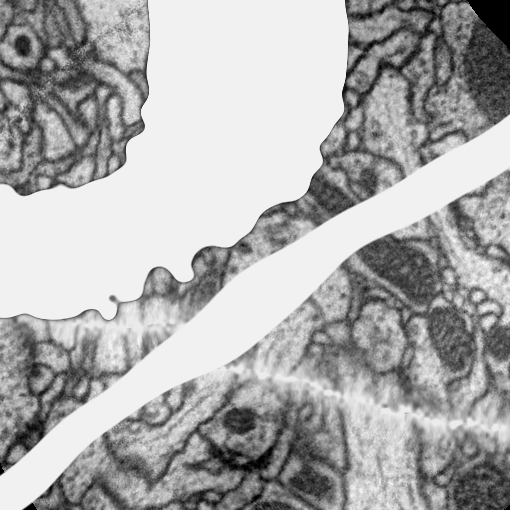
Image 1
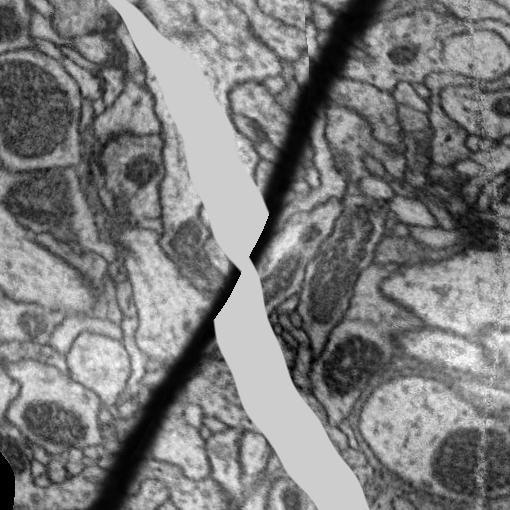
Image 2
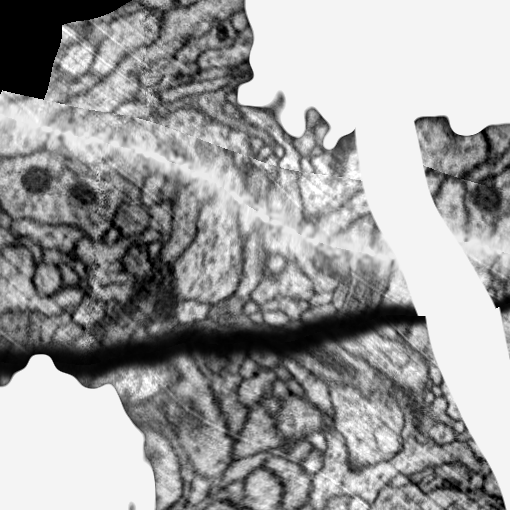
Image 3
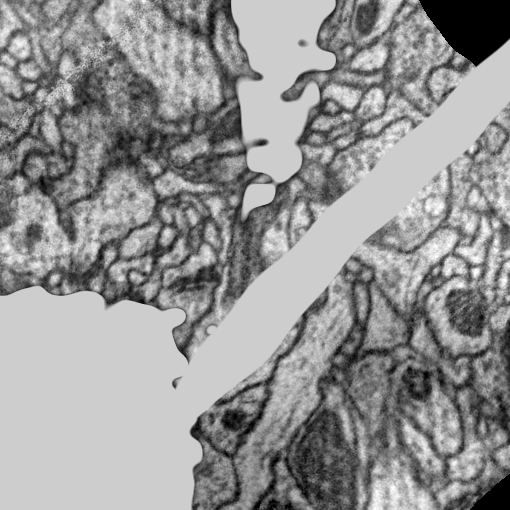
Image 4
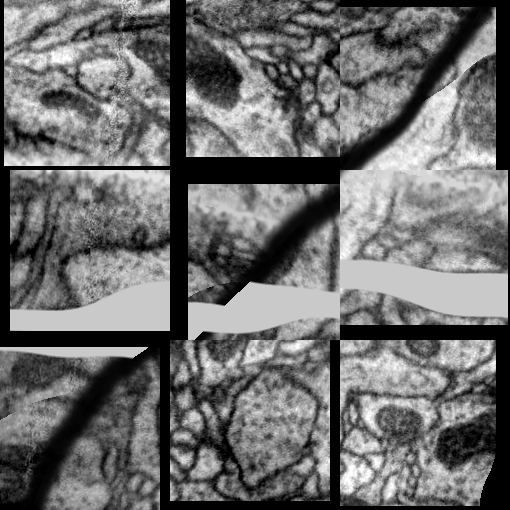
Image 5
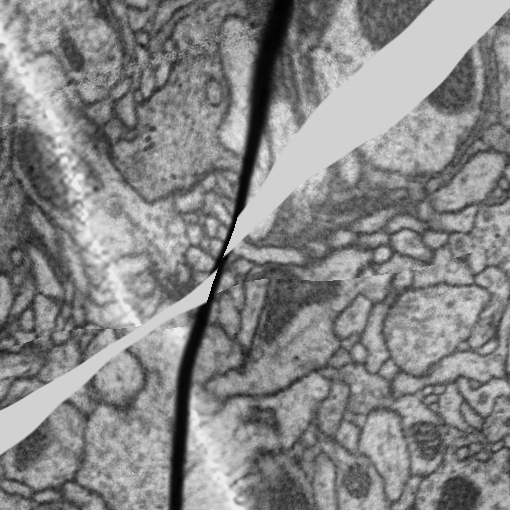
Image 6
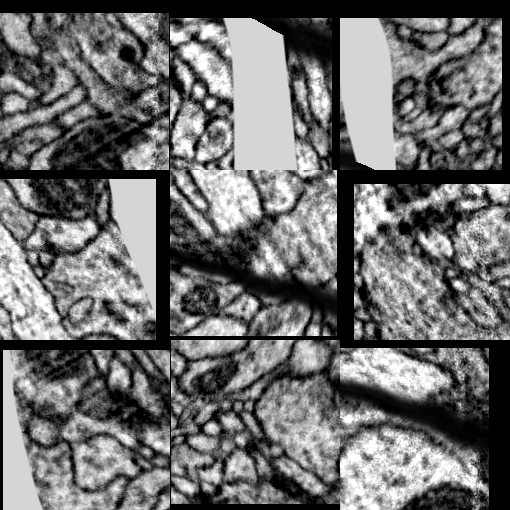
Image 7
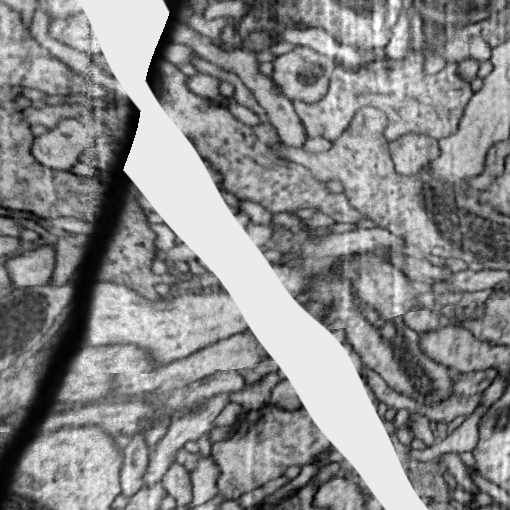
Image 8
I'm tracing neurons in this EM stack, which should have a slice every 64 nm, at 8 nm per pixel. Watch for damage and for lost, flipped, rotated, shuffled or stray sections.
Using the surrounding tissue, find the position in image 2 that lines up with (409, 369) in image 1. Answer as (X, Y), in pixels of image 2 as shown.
(53, 366)

